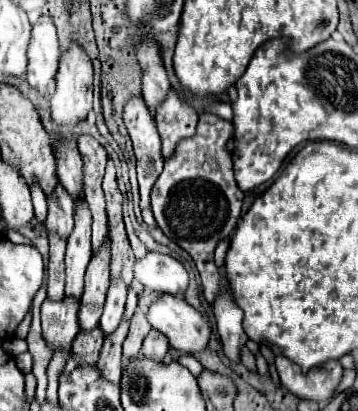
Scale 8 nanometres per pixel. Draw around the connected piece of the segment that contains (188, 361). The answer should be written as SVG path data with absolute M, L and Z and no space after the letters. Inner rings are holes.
M191 354L180 357L179 362L182 366L189 369L193 376L198 377L203 370L200 362Z

